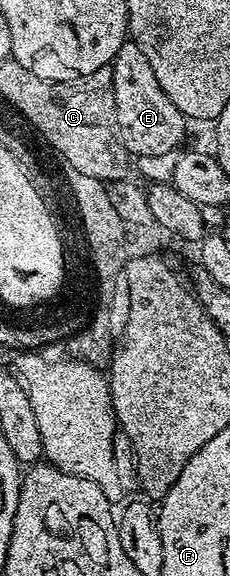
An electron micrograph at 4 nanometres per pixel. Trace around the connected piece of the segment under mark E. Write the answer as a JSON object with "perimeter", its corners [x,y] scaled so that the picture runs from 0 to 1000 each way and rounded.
{"perimeter":[[[552,66],[504,87],[483,118],[487,163],[500,165],[500,219],[539,257],[570,273],[722,271],[752,257],[796,255],[817,203],[713,163],[678,127],[661,122],[626,87]]]}

